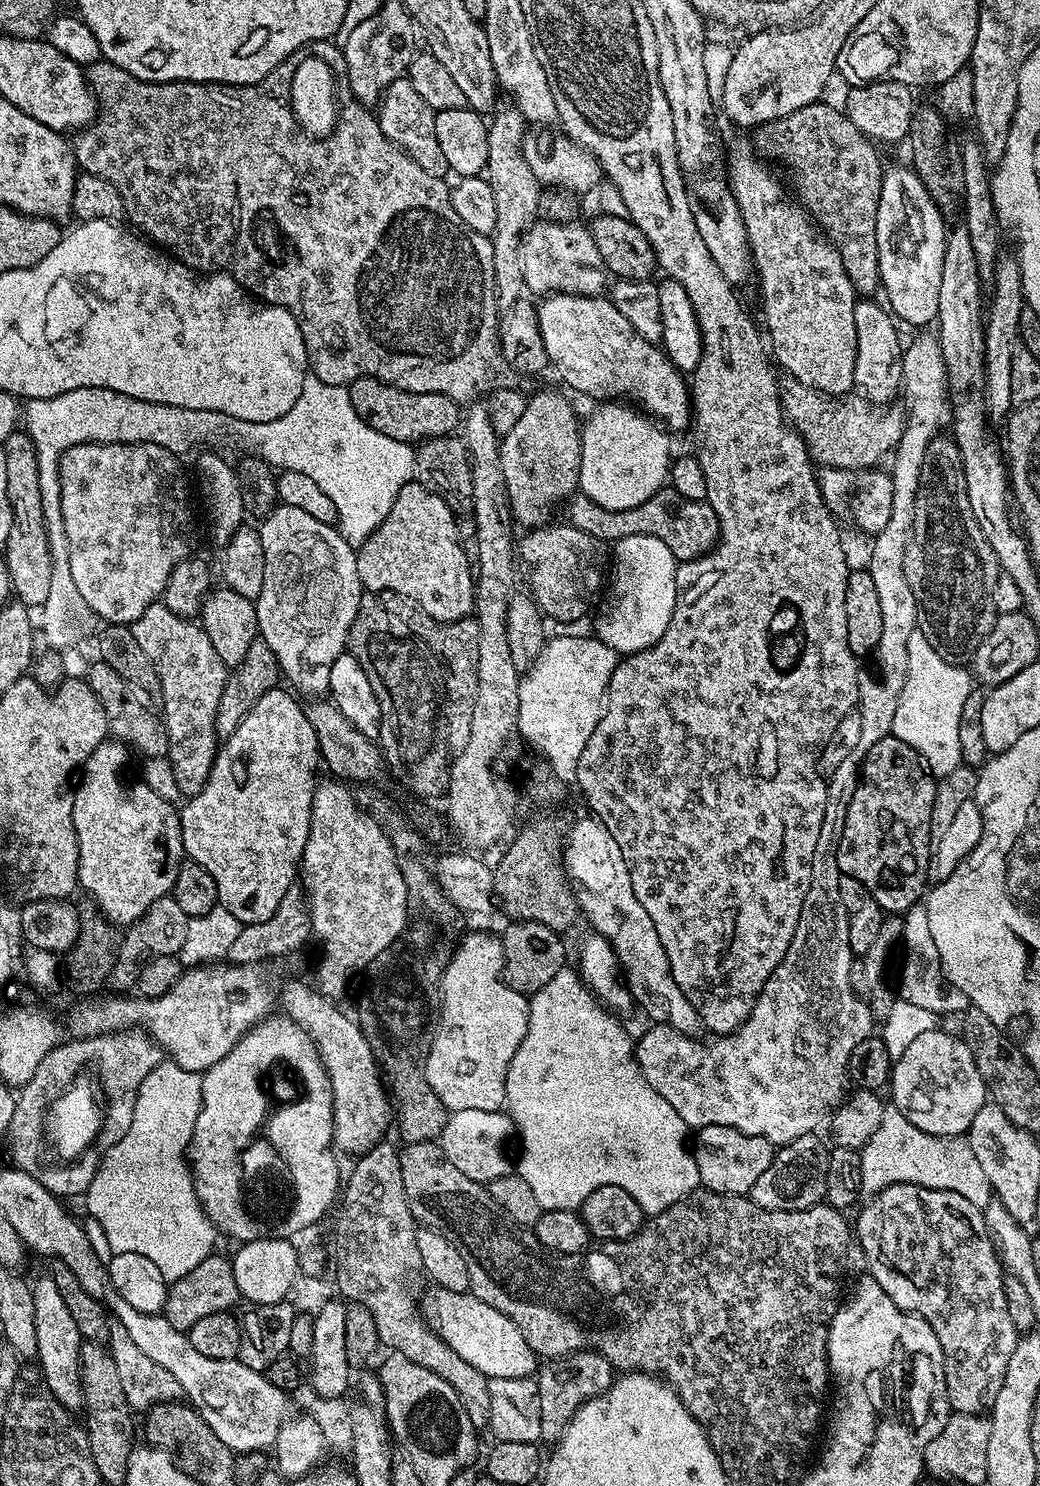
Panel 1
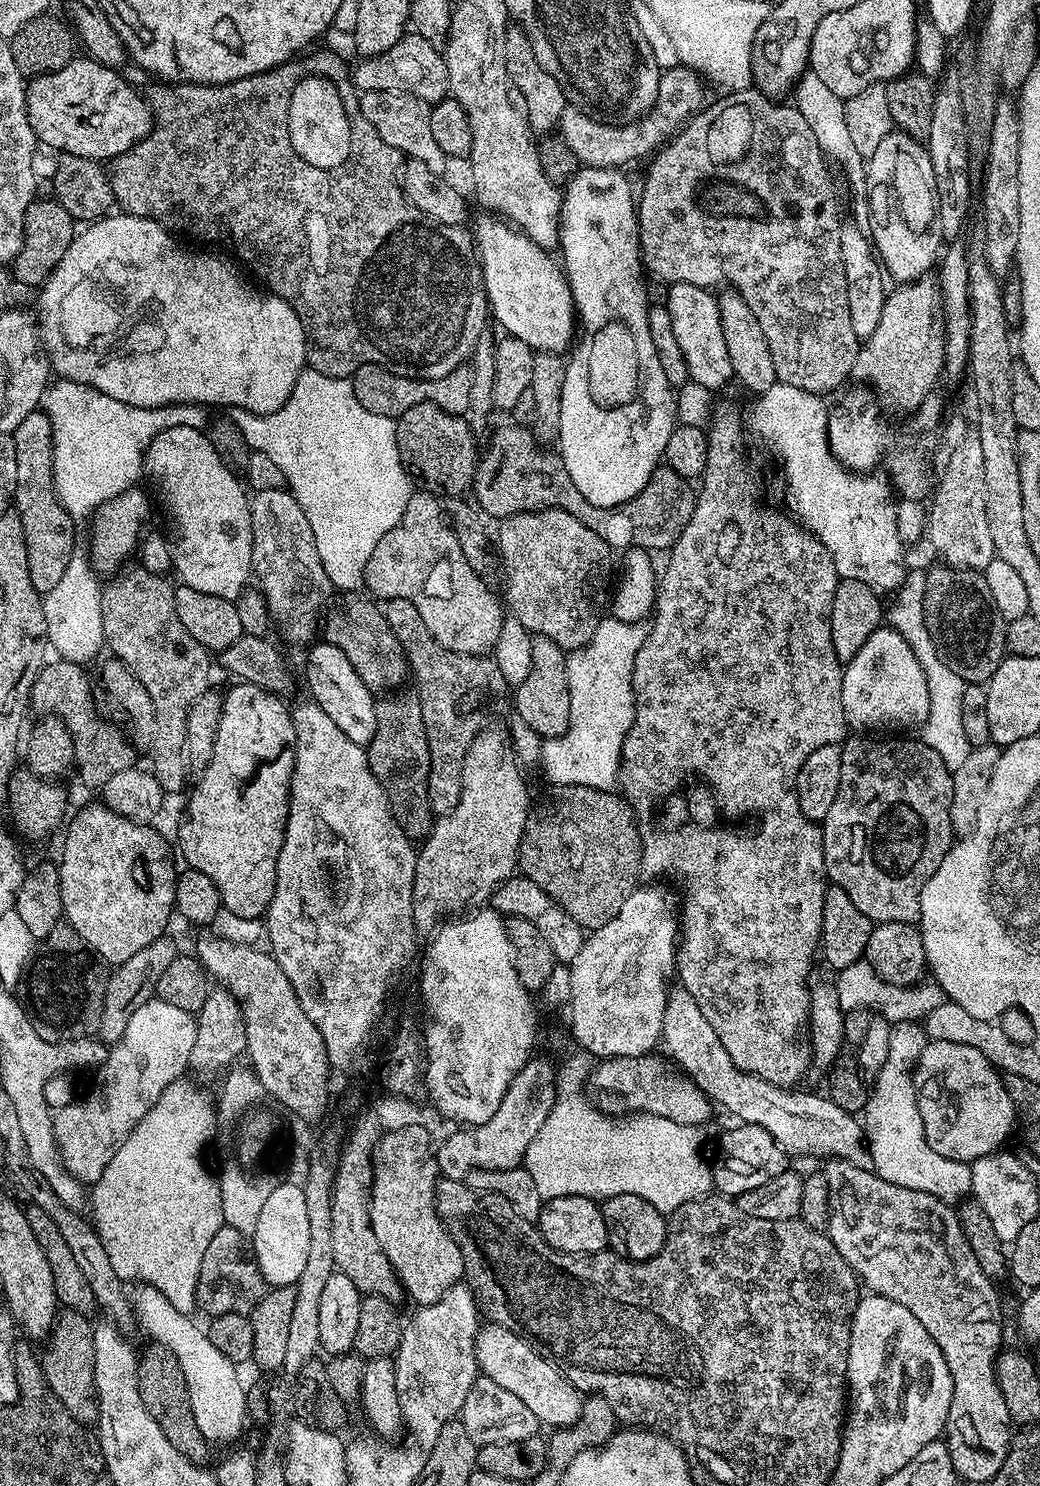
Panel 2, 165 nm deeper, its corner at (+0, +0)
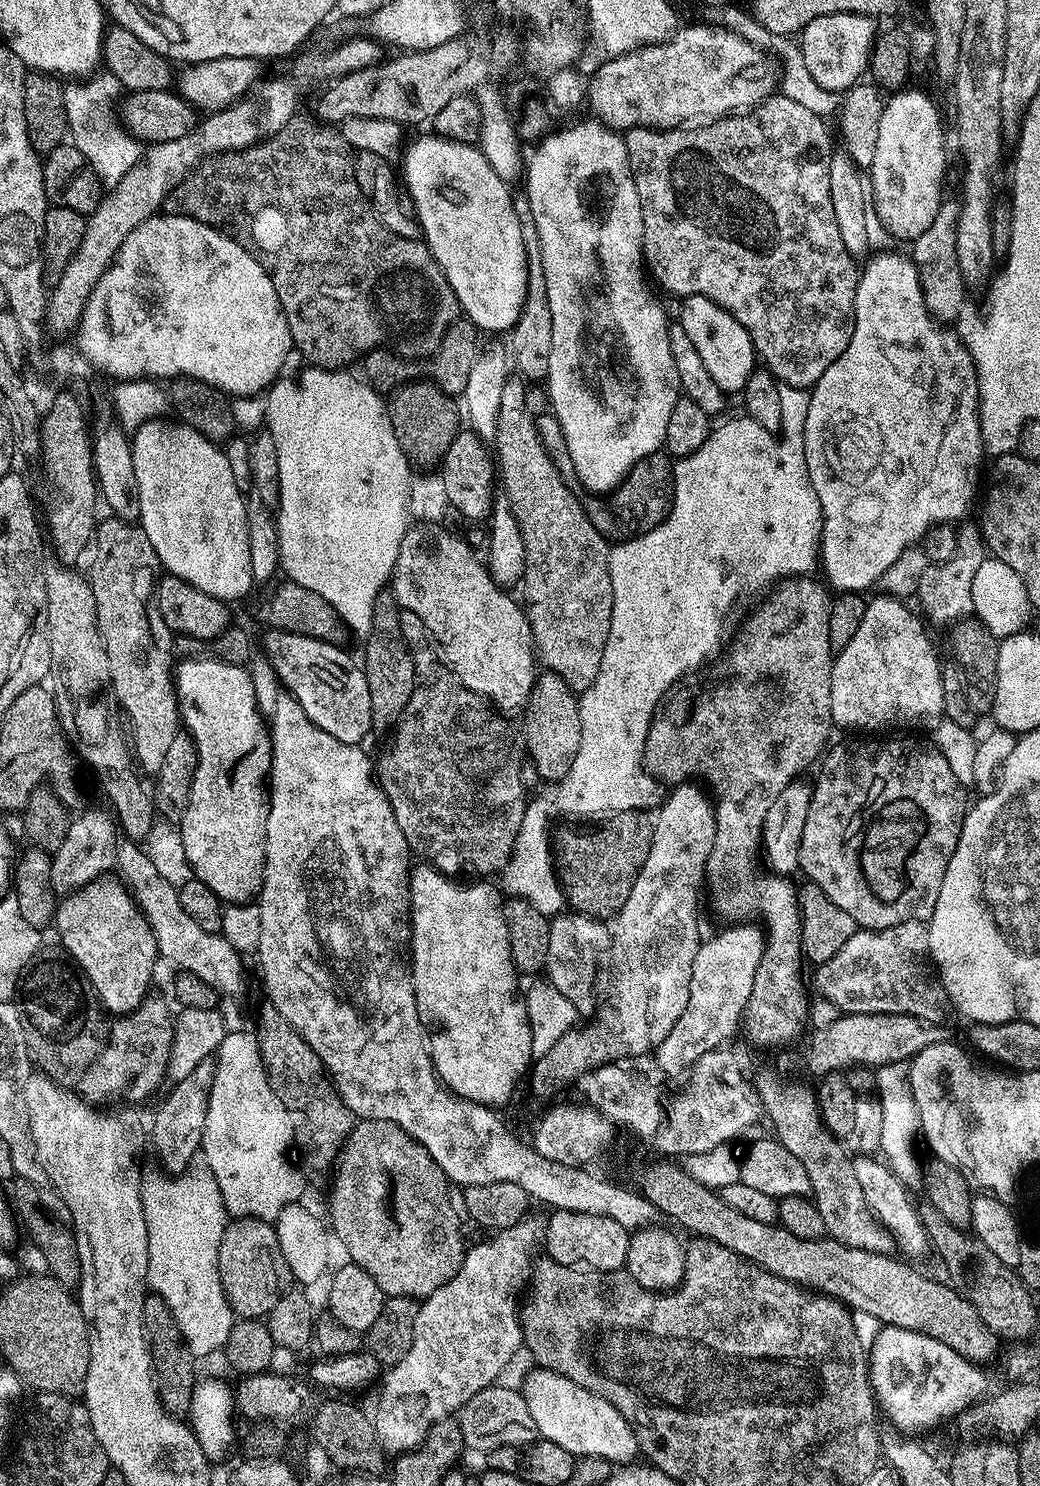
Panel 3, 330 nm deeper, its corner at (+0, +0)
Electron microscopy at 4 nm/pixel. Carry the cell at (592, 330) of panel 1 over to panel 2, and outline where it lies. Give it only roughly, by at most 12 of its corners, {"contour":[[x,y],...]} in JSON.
{"contour":[[496,214],[474,246],[491,315],[534,350],[578,324],[561,265]]}

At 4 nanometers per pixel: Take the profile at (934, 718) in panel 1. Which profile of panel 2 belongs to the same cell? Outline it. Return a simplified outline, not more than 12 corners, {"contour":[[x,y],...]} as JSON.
{"contour":[[905,571],[886,620],[926,674],[925,744],[956,769],[973,746],[962,730],[964,680],[926,630],[927,571]]}

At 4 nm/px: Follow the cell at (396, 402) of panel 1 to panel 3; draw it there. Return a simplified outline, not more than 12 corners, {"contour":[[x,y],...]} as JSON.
{"contour":[[457,319],[438,350],[409,360],[375,348],[363,375],[384,394],[423,378],[463,397],[478,329]]}

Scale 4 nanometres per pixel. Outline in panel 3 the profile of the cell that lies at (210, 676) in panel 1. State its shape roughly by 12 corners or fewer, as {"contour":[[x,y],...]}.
{"contour":[[96,526],[90,579],[141,773],[181,735],[143,528]]}

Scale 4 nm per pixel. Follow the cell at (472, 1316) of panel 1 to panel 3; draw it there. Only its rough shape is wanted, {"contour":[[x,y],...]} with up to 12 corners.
{"contour":[[533,1367],[524,1401],[539,1439],[628,1466],[632,1427],[606,1398]]}

